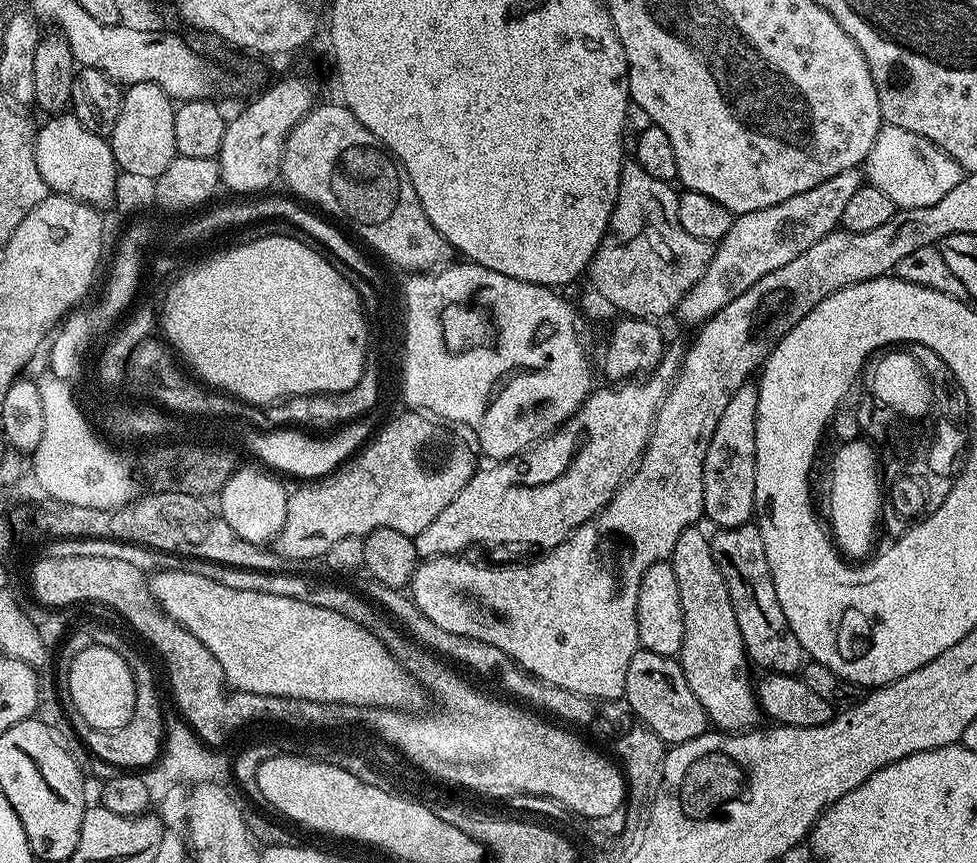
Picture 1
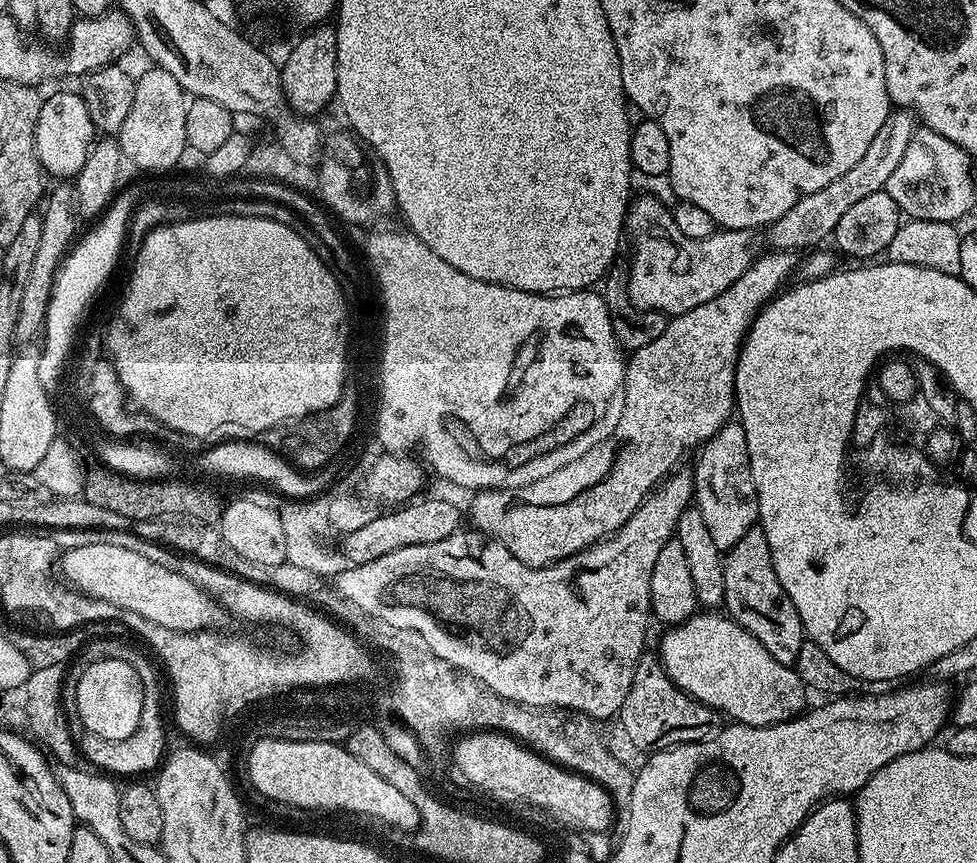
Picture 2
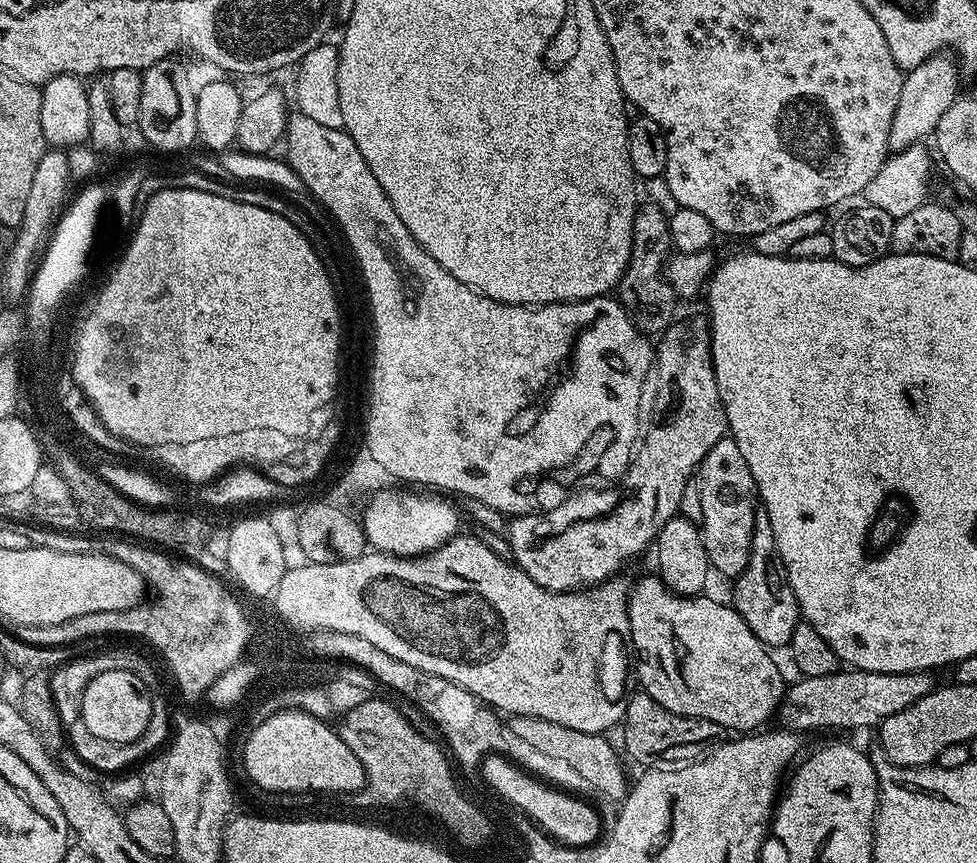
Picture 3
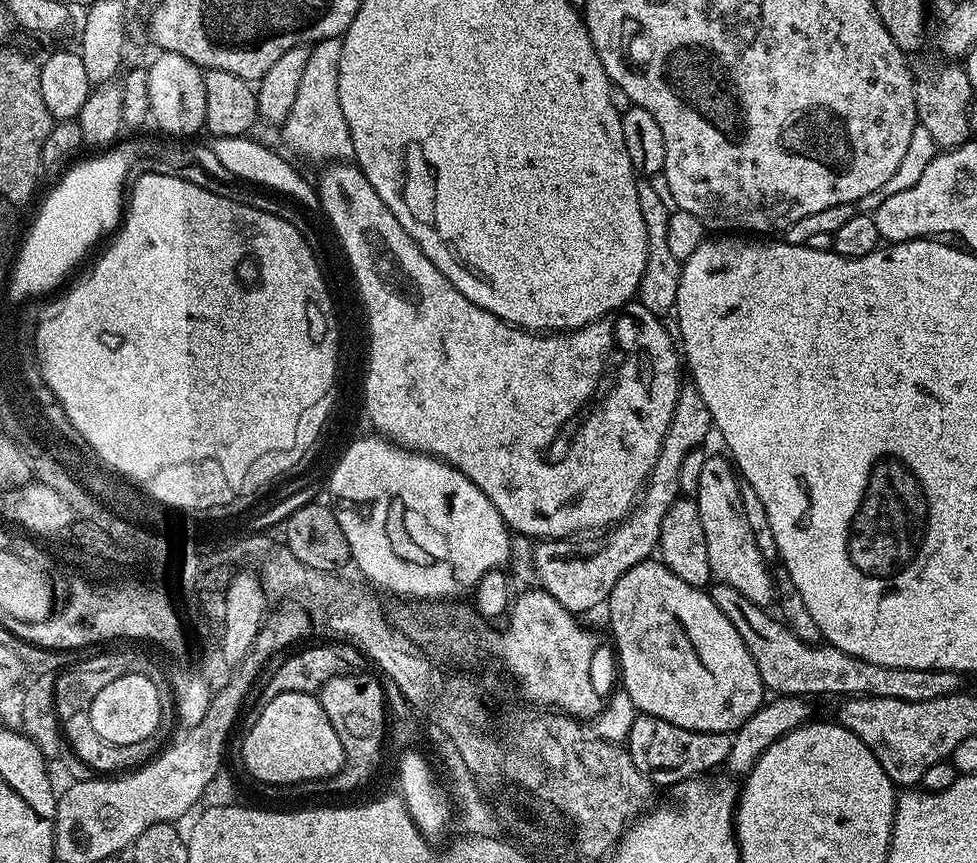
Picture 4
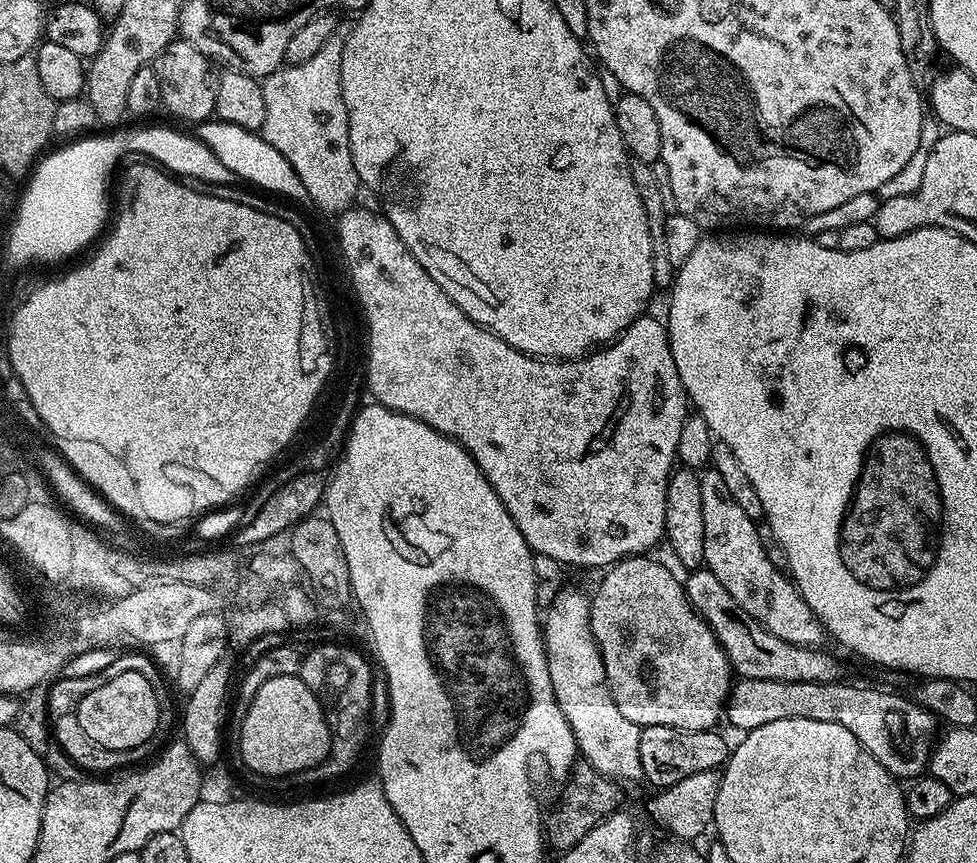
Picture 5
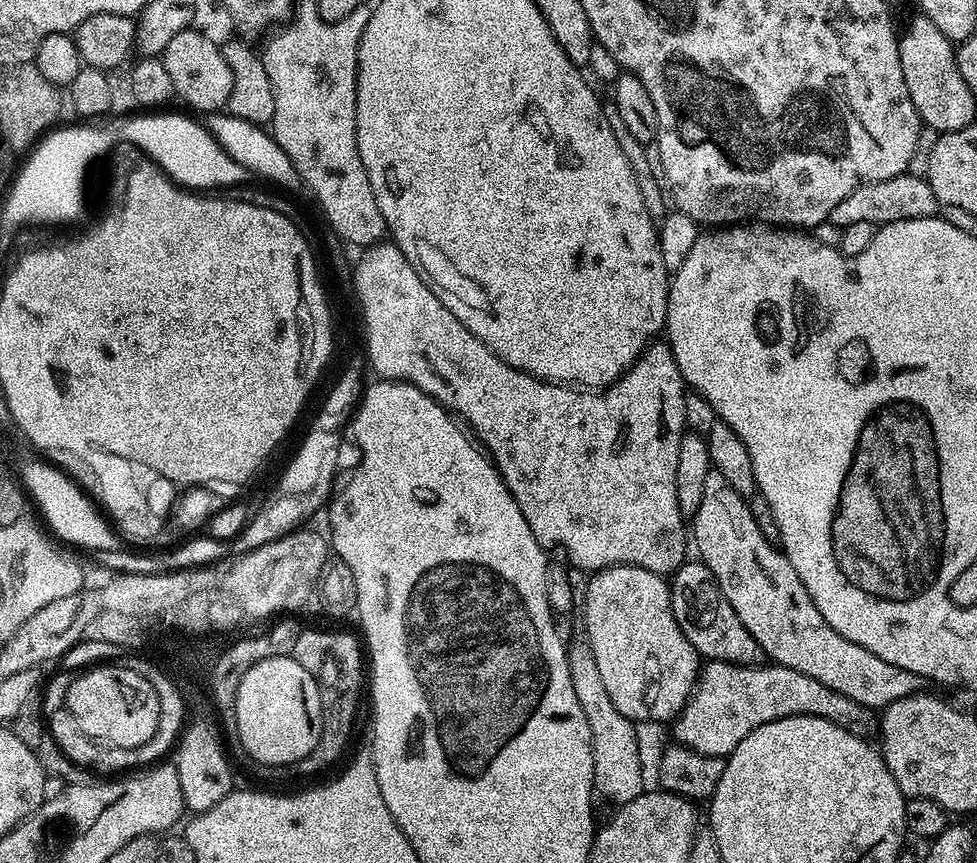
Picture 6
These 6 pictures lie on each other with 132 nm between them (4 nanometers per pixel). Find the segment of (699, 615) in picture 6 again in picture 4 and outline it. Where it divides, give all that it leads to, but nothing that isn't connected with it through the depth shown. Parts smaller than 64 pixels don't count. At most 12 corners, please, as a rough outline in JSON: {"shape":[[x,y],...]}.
{"shape":[[722,583],[712,601],[769,693],[930,702],[961,673],[878,666],[802,642]]}

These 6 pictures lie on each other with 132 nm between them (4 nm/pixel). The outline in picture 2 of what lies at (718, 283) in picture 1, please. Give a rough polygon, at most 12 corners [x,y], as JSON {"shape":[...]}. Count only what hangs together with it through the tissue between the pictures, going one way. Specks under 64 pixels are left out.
{"shape":[[889,112],[842,178],[768,225],[771,247],[812,250],[842,214],[887,189],[918,121]]}

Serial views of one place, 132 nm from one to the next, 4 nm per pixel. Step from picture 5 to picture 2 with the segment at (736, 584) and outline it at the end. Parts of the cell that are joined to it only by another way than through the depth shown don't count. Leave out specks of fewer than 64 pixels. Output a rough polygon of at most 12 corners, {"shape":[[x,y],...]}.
{"shape":[[746,430],[699,449],[694,507],[727,550],[760,519]]}

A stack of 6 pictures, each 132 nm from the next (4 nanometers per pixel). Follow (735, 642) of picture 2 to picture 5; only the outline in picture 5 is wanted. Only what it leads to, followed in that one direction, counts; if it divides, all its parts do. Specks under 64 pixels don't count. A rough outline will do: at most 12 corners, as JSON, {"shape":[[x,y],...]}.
{"shape":[[647,555],[603,573],[591,634],[641,726],[707,732],[732,664]]}

